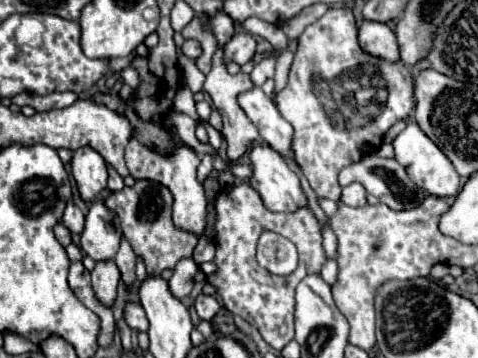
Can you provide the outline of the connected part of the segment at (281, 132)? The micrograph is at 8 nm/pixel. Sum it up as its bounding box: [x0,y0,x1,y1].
[237,88,293,158]

